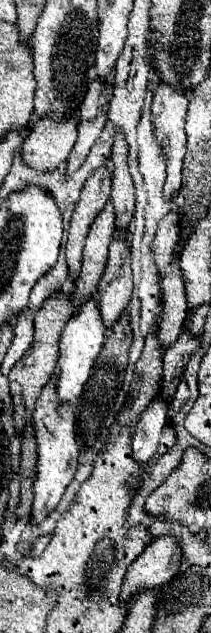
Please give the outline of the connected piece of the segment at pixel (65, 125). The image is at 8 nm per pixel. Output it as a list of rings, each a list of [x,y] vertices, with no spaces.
[[[73,118],[63,122],[37,120],[21,146],[21,158],[37,172],[53,172],[69,158],[75,140],[77,122]]]

